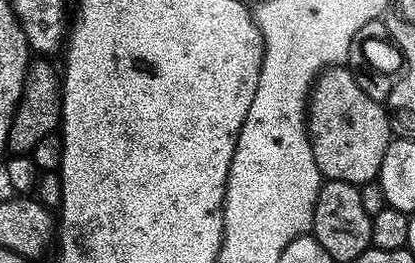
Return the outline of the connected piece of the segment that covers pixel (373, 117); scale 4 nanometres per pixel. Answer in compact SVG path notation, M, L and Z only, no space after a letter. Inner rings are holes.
M328 67L312 82L306 106L308 142L314 151L314 163L318 163L321 178L329 181L345 181L357 187L375 182L380 175L382 155L394 140L392 123L381 102L370 99L354 79L351 68Z

